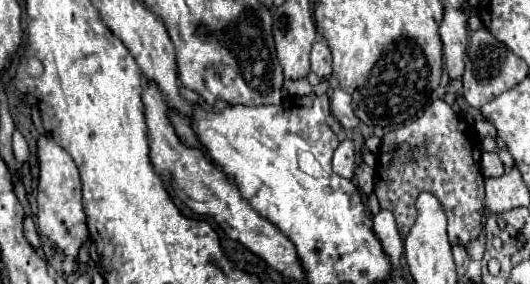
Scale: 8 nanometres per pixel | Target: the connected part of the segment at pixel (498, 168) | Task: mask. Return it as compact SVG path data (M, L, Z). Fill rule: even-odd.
M496 151L482 153L482 173L484 173L484 177L500 177L504 173L504 165Z

